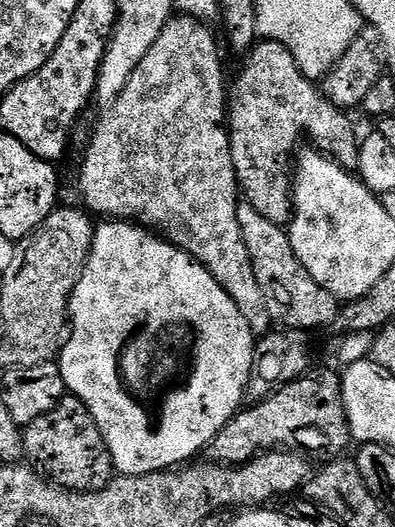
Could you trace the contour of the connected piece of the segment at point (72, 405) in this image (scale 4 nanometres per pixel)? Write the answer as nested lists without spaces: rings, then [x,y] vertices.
[[[65,396],[46,416],[38,416],[22,434],[27,461],[62,490],[101,490],[114,477],[110,448],[81,398]]]

